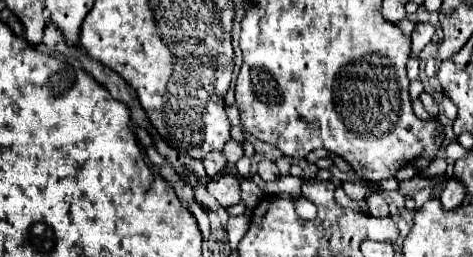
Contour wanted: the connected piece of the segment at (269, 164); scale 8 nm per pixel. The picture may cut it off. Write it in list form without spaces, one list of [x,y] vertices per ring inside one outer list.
[[[268,159],[260,161],[258,175],[260,175],[264,181],[276,181],[276,179],[280,179],[280,171],[278,171],[276,163],[274,163],[274,161],[268,161]]]

